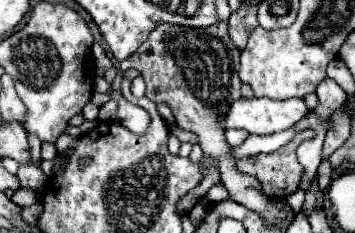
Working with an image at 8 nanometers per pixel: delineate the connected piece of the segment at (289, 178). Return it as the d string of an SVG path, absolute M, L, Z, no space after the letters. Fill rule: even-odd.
M295 137L291 143L275 153L245 157L237 161L237 169L257 177L267 197L285 199L299 189L303 174L303 168L295 157L297 141L301 141L301 137Z

